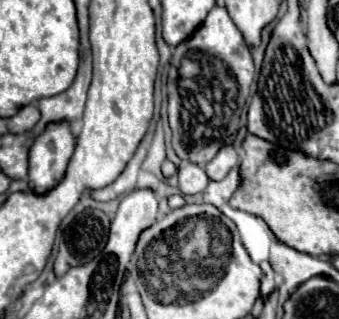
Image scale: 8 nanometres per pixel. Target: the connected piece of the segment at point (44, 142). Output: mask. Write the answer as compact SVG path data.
M52 121L30 149L30 187L38 193L54 187L74 153L74 133L68 121Z

